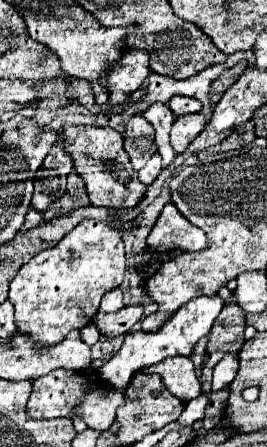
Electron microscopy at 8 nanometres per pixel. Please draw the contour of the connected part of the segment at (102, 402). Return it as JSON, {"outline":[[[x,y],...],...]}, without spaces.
{"outline":[[[57,368],[47,376],[41,376],[33,380],[33,394],[27,402],[27,414],[33,418],[75,418],[83,416],[87,420],[87,426],[93,430],[107,430],[115,422],[115,410],[125,400],[123,390],[113,390],[107,384],[99,380],[99,376],[93,376],[87,380],[83,372],[71,372],[65,368]]]}

